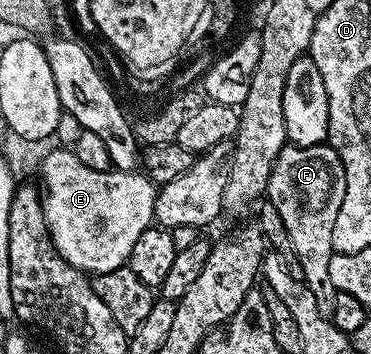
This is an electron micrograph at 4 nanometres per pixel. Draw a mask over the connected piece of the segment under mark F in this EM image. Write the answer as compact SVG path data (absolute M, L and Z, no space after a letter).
M327 143L284 145L281 155L277 155L275 160L266 191L269 204L277 207L277 215L281 215L281 223L285 223L287 228L287 244L290 252L295 252L294 264L297 269L299 264L301 279L309 291L313 291L313 299L321 315L328 319L334 318L337 304L333 279L329 279L329 259L334 253L332 232L345 191L342 161L337 151Z

